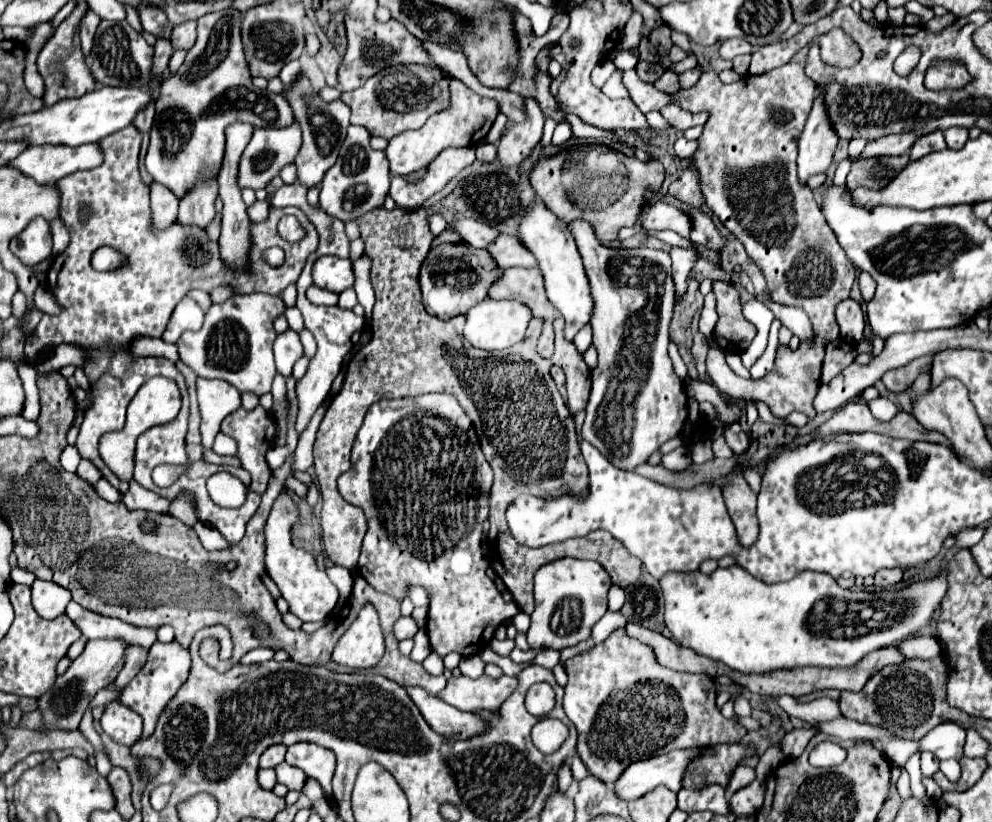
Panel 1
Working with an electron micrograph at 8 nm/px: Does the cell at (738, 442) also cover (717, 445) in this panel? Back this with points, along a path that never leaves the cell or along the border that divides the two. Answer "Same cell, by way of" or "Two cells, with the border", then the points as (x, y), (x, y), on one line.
Two cells, with the border (722, 436), (725, 438), (726, 444), (729, 444), (729, 447), (734, 451), (736, 457)

